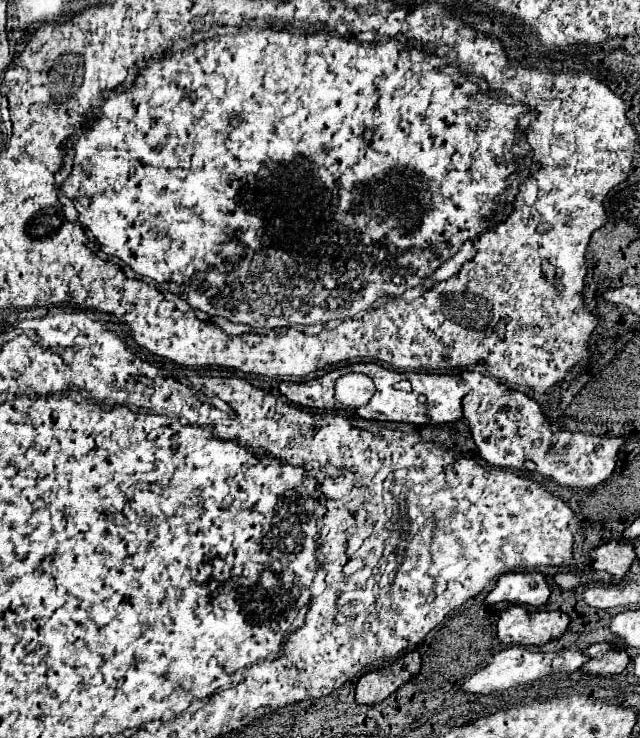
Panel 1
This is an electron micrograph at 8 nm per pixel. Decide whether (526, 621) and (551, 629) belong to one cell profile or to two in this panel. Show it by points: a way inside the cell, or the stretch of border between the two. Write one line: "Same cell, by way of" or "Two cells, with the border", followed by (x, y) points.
Same cell, by way of (530, 634)

